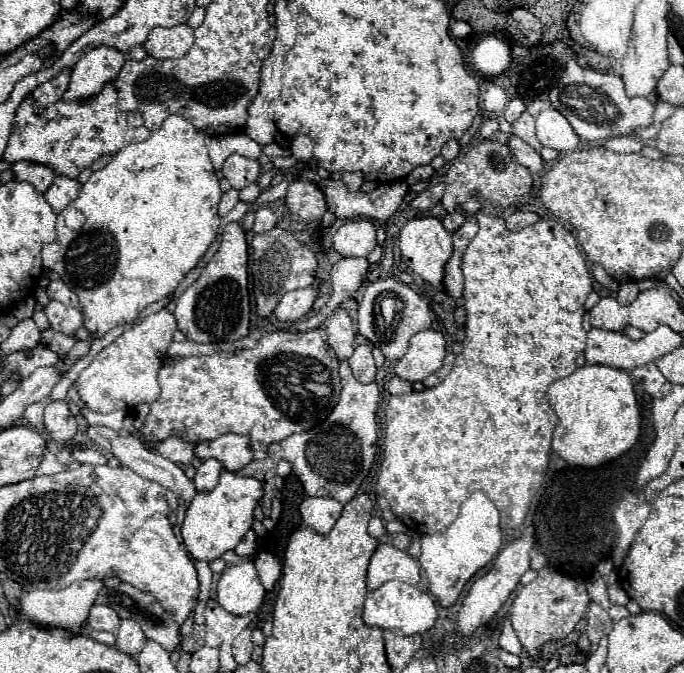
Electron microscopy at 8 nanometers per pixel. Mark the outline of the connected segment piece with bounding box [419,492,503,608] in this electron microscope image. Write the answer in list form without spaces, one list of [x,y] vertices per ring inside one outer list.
[[[475,492],[463,502],[459,518],[443,534],[427,534],[421,538],[421,568],[427,574],[429,592],[439,600],[441,606],[453,606],[465,584],[497,556],[501,536],[499,512],[495,504],[481,492]]]

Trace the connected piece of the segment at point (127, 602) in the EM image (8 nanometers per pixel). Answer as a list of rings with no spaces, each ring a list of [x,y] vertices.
[[[119,584],[117,588],[111,588],[111,590],[105,588],[105,590],[99,594],[99,600],[97,600],[97,602],[111,606],[111,608],[117,612],[117,616],[119,616],[121,620],[135,620],[135,622],[139,624],[139,628],[143,630],[143,634],[145,634],[149,640],[161,644],[167,652],[173,652],[173,650],[179,646],[179,642],[181,642],[181,628],[179,628],[179,624],[175,622],[175,616],[173,616],[171,612],[167,612],[167,610],[159,604],[159,600],[157,600],[153,594],[141,592],[141,590],[137,590],[137,588],[129,586],[129,584]]]

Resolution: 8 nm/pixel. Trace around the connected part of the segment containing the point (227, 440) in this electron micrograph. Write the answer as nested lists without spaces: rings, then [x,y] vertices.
[[[225,434],[215,440],[193,444],[193,454],[201,460],[219,460],[225,470],[237,472],[253,460],[253,450],[247,444],[249,440],[239,434]]]

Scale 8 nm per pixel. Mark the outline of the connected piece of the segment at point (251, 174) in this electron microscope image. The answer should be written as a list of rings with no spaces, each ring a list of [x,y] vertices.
[[[229,156],[227,162],[223,164],[223,176],[231,182],[231,186],[235,190],[245,188],[251,182],[257,182],[261,176],[261,166],[257,164],[257,160],[251,158],[243,158],[243,156]]]

